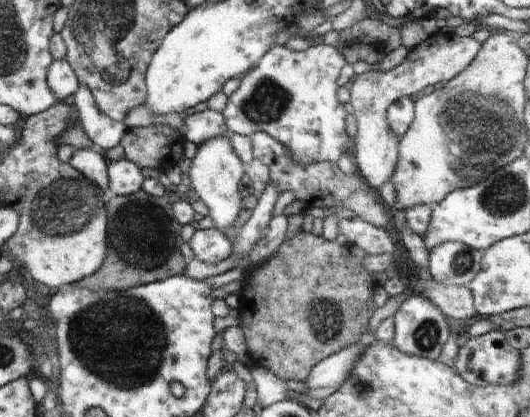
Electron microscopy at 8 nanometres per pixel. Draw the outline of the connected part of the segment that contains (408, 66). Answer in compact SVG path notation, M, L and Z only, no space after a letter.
M438 32L436 35L427 36L418 47L411 49L404 62L390 71L366 71L355 75L349 83L350 105L356 117L358 131L356 131L357 170L361 178L374 189L379 190L396 171L396 159L398 159L398 136L388 125L386 113L394 101L400 97L411 97L420 93L426 87L432 87L434 83L450 81L460 75L476 59L476 53L484 47L474 37L458 37L458 35L444 35Z

